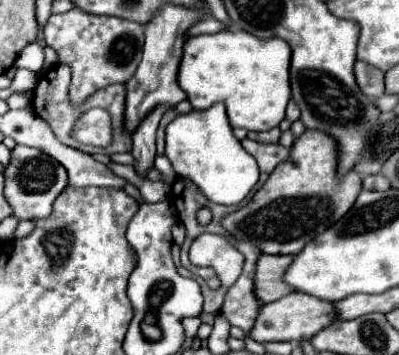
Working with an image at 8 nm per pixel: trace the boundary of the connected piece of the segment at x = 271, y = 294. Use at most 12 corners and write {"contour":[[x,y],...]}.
{"contour":[[260,255],[256,295],[262,303],[290,293],[282,283],[294,255]]}

